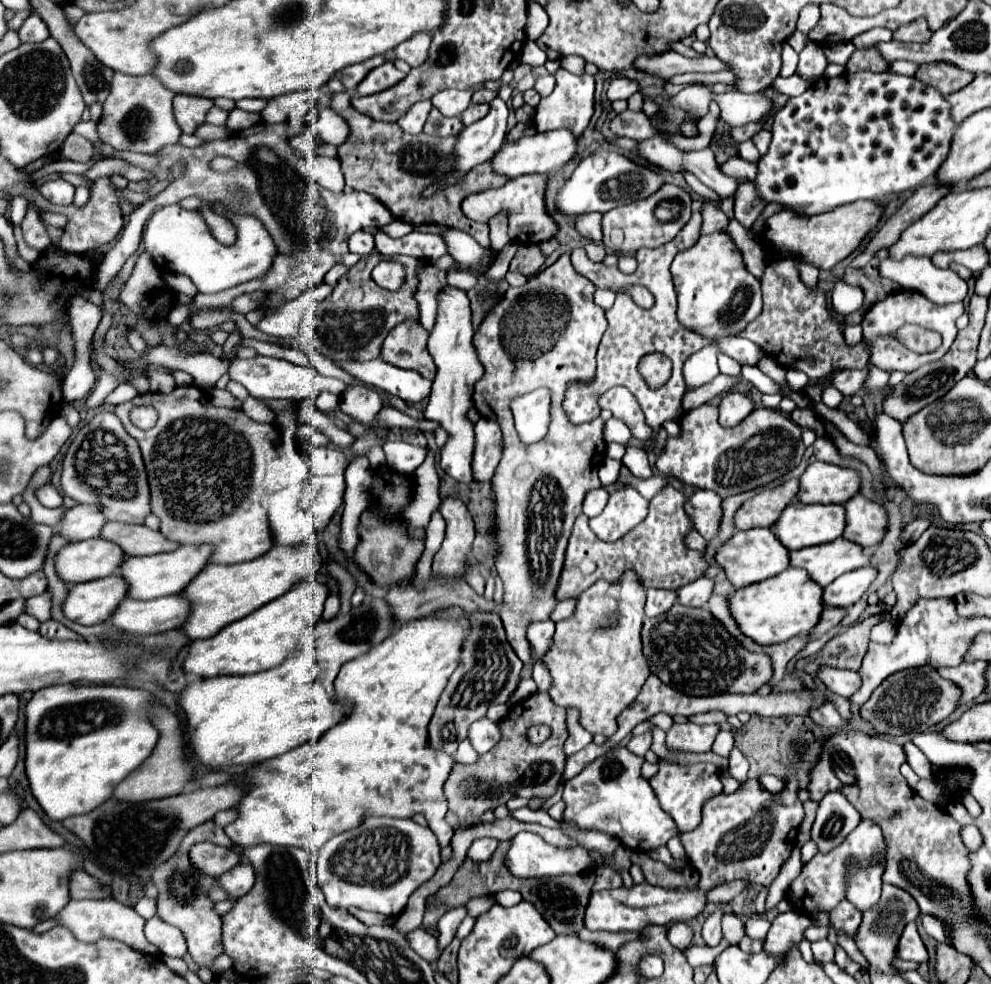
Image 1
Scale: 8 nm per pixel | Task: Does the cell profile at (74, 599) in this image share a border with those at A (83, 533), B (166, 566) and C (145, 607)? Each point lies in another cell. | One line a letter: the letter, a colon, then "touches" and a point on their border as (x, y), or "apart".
A: apart
B: touches (125, 582)
C: touches (115, 609)

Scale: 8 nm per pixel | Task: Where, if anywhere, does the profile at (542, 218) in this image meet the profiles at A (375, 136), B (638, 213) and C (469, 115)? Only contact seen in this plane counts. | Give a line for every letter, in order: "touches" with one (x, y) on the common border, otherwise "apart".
A: touches (473, 193)
B: apart
C: apart

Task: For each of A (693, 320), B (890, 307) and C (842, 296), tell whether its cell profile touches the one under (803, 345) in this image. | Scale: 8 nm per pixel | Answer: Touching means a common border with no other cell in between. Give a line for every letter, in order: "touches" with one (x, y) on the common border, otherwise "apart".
A: touches (761, 307)
B: touches (870, 350)
C: touches (834, 312)

